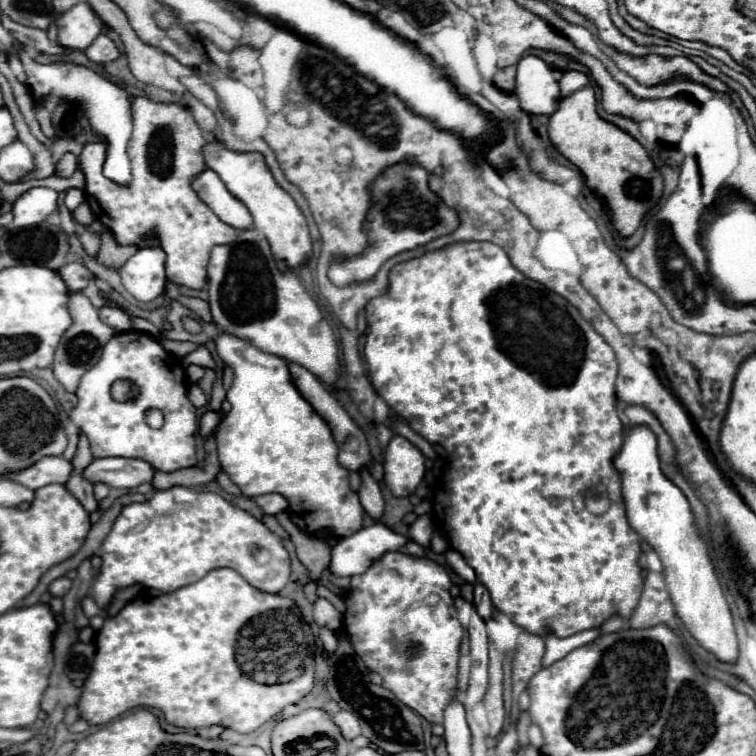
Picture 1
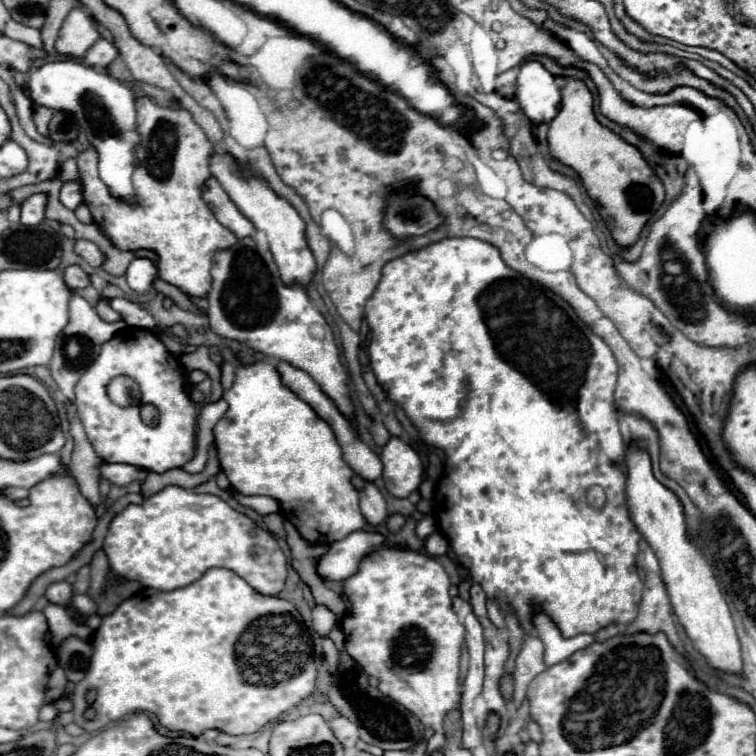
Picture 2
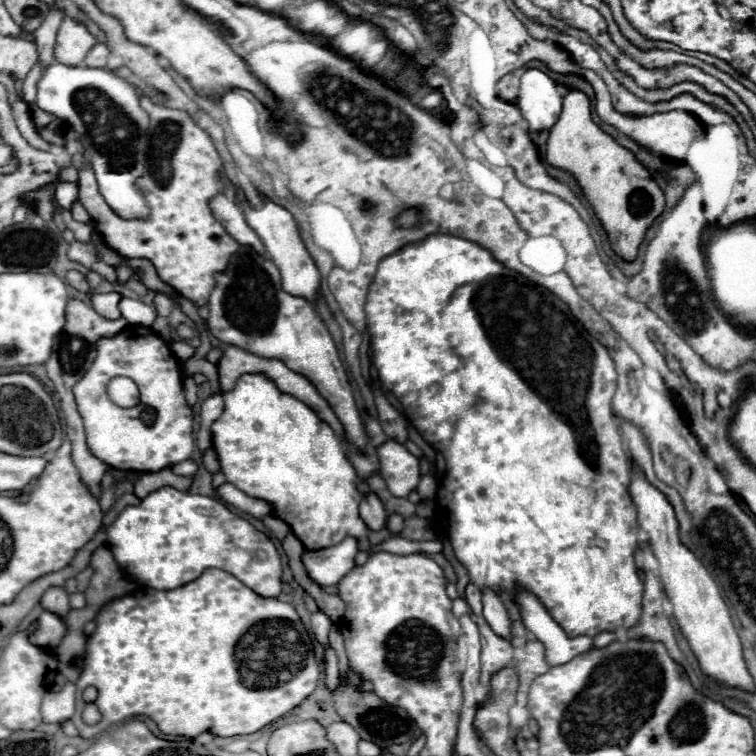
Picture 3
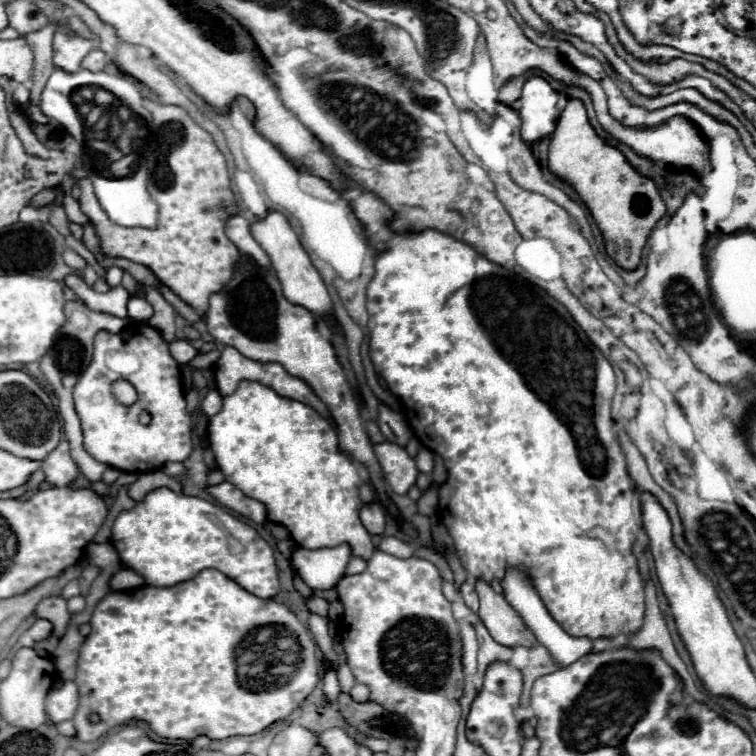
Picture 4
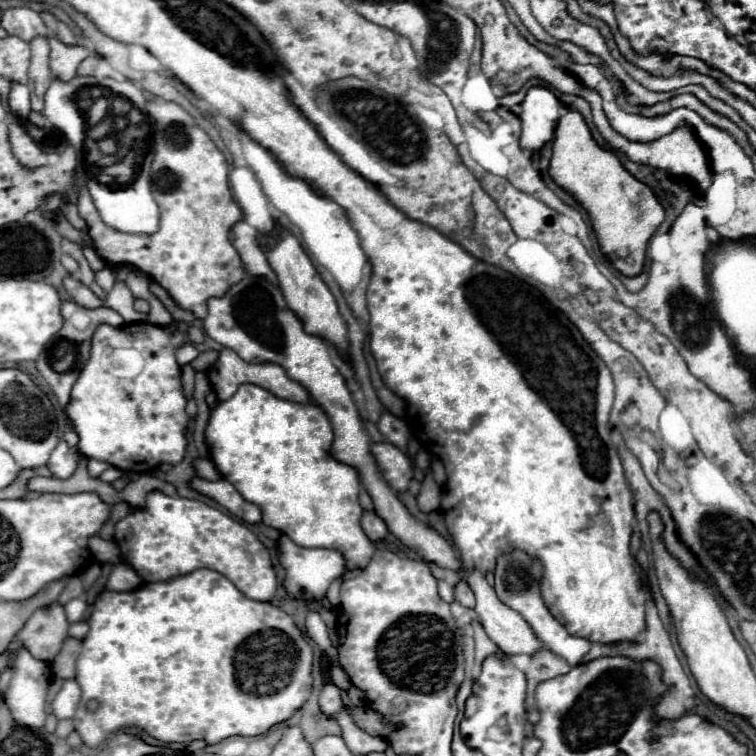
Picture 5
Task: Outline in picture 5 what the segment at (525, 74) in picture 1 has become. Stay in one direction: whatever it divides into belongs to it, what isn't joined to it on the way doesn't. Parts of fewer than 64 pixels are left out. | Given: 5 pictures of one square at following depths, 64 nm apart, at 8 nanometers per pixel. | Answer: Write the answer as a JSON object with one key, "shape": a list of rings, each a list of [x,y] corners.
{"shape":[[[530,86],[522,102],[522,136],[520,146],[526,150],[540,150],[548,140],[552,140],[556,124],[560,118],[560,100],[550,88]]]}

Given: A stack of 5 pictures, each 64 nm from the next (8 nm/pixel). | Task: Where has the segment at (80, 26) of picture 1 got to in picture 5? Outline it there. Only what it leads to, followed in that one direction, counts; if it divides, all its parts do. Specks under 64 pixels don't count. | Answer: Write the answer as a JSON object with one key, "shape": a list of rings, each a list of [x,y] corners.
{"shape":[[[50,38],[50,68],[52,74],[60,80],[72,80],[76,76],[78,64],[90,54],[90,50],[84,44],[68,46],[60,42],[58,38]]]}

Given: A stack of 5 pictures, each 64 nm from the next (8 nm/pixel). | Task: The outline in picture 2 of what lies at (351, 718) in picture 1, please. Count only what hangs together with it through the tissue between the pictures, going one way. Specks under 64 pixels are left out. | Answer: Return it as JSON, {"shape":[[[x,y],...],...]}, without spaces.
{"shape":[[[336,716],[330,720],[330,728],[346,748],[354,748],[354,744],[358,742],[358,726],[350,718]]]}

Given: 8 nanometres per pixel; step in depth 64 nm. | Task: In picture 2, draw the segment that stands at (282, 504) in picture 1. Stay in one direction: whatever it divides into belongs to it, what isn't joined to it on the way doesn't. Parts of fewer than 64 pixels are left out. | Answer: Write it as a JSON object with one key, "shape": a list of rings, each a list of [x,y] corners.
{"shape":[[[234,494],[242,504],[254,508],[258,514],[272,514],[280,510],[280,502],[270,498],[270,496],[242,496],[242,494]]]}

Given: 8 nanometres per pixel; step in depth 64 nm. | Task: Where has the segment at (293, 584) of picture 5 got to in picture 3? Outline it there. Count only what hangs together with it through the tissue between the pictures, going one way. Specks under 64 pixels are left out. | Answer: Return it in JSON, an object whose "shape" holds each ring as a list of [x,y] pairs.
{"shape":[[[348,536],[340,544],[322,548],[322,550],[308,550],[302,556],[302,562],[310,574],[310,578],[320,586],[332,586],[346,576],[354,568],[354,558],[360,552],[358,540]]]}

